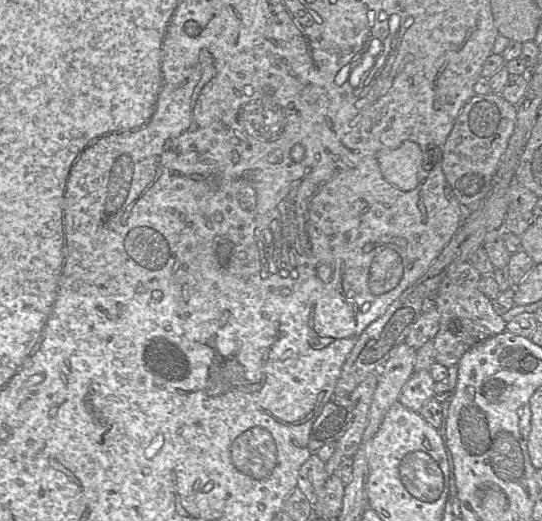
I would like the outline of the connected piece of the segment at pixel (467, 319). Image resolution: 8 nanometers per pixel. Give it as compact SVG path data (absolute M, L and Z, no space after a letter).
M469 262L452 265L438 287L437 311L440 314L439 331L434 338L436 362L451 367L476 344L506 331L507 323L494 310L492 301L479 289L482 275Z

